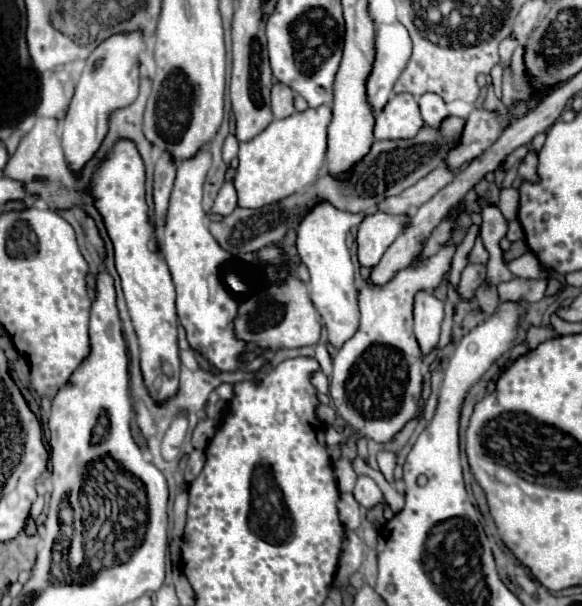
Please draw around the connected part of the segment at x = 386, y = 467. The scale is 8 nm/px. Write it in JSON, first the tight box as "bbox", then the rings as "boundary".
{"bbox":[378,452,396,482],"boundary":[[[380,452],[378,454],[378,466],[380,466],[382,474],[386,476],[386,480],[394,482],[392,472],[394,472],[394,466],[396,466],[396,456],[392,452]]]}

